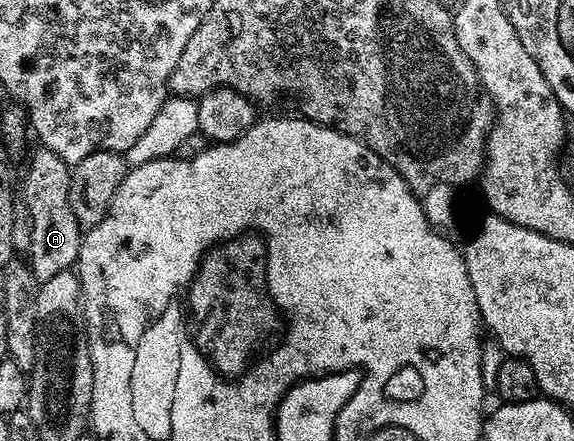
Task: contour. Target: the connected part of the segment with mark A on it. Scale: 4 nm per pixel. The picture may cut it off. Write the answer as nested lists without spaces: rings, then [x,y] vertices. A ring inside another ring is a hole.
[[[41,146],[38,149],[30,158],[29,169],[25,172],[23,195],[31,214],[31,250],[27,254],[27,260],[33,271],[32,279],[44,282],[55,278],[55,274],[70,271],[76,265],[83,231],[68,206],[70,165],[60,160],[50,148]]]

